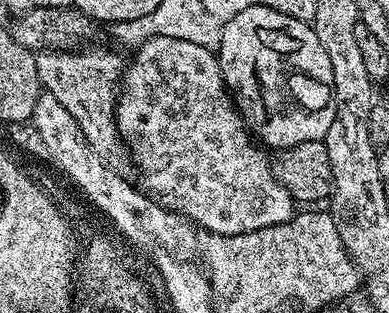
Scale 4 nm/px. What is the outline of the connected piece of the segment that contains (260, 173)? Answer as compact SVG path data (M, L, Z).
M157 36L139 46L133 56L134 61L131 64L129 61L125 65L120 81L120 91L117 93L114 109L114 126L121 143L125 147L127 144L134 151L134 164L142 171L143 185L141 184L141 187L162 207L169 208L171 212L177 212L180 216L185 216L199 229L206 228L202 230L215 236L248 234L256 230L264 230L268 226L280 226L280 222L291 220L296 214L296 201L290 197L288 190L276 178L271 157L265 156L267 153L259 147L250 129L242 121L242 114L238 111L234 97L230 95L222 77L217 55L204 46L196 46L196 42L184 42L184 38L160 38Z

